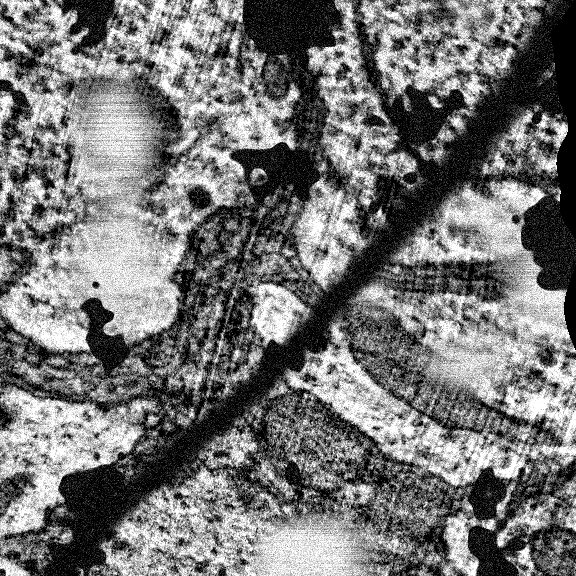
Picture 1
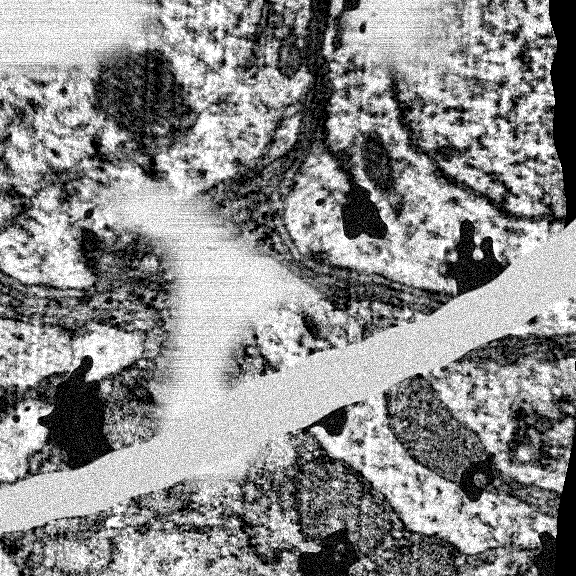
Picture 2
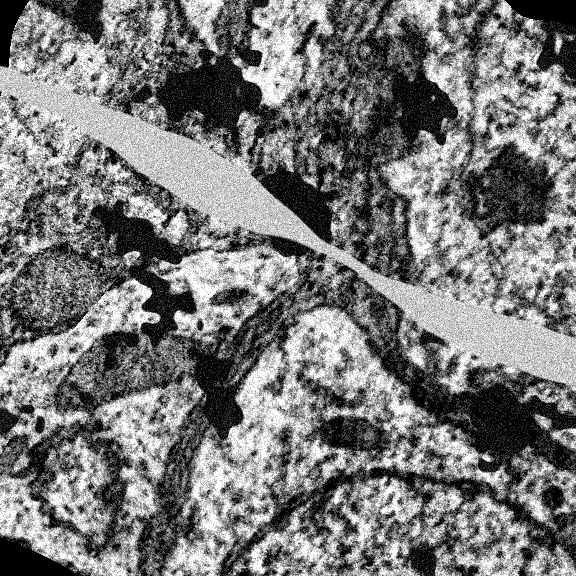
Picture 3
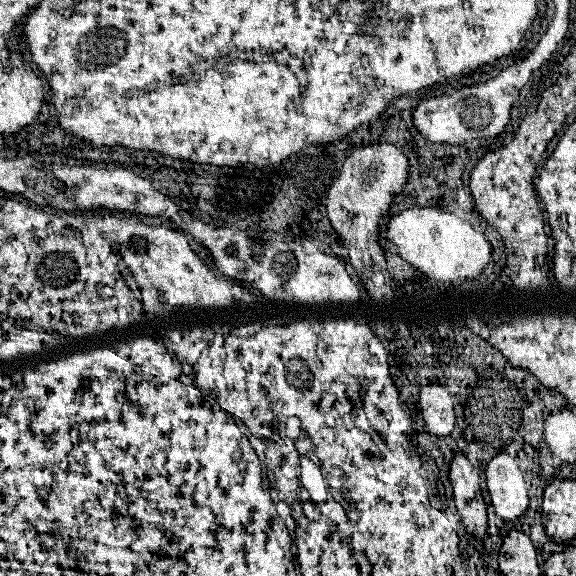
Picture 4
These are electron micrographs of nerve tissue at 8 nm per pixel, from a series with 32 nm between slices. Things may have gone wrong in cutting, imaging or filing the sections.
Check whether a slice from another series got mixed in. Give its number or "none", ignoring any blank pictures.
4

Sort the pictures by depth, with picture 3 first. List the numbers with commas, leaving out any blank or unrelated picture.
3, 2, 1

